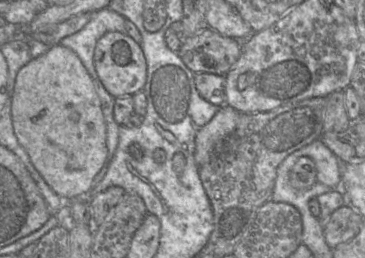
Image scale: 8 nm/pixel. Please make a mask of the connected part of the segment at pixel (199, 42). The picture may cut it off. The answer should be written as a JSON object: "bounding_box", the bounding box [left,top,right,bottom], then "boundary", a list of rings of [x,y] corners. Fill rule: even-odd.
{"bounding_box":[178,28,242,75],"boundary":[[[208,28],[183,40],[178,54],[194,73],[226,75],[240,57],[242,41]]]}

